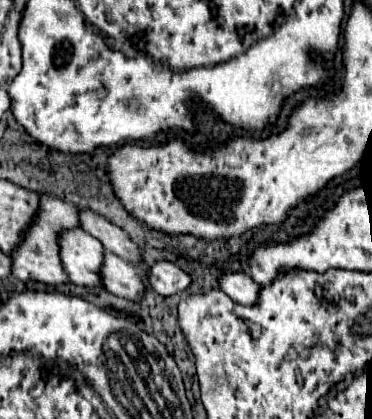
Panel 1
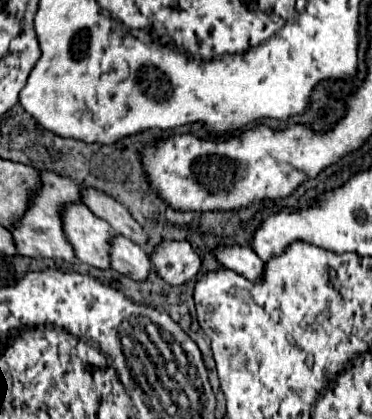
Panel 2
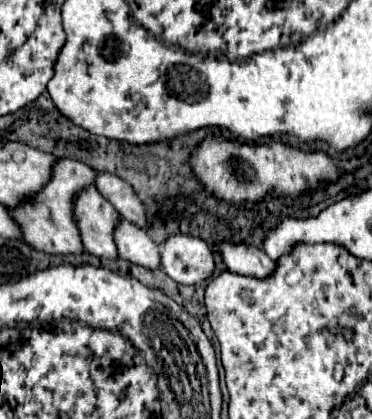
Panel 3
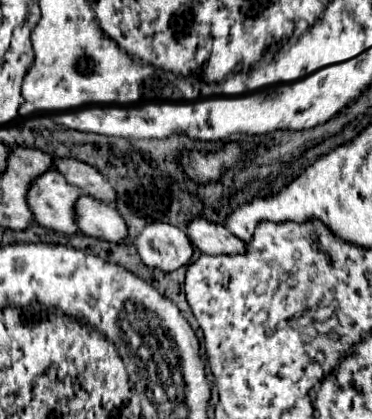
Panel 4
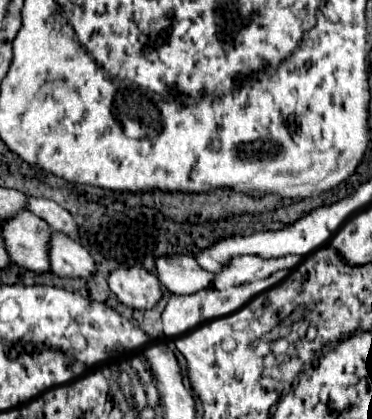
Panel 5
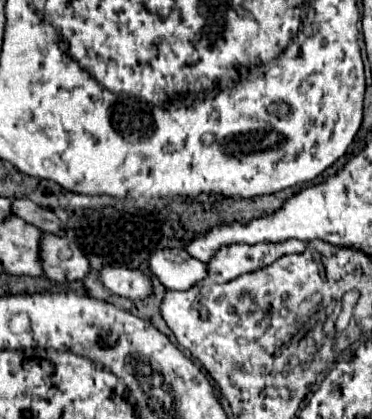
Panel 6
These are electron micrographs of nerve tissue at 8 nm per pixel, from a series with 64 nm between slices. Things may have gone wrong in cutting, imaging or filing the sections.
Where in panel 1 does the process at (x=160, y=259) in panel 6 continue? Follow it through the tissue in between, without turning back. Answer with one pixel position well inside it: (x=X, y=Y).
(x=243, y=291)

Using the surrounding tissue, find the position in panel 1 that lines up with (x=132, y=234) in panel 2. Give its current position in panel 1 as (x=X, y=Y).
(x=112, y=244)

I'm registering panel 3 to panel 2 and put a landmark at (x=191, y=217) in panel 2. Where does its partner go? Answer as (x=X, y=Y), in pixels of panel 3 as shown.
(x=216, y=218)

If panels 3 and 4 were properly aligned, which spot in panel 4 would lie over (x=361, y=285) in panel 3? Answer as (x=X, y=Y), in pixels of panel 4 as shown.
(x=340, y=273)

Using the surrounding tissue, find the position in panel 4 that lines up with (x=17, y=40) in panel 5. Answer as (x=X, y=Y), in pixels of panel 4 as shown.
(x=36, y=31)

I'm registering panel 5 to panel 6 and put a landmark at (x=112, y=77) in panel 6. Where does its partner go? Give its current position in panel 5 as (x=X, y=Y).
(x=120, y=71)

